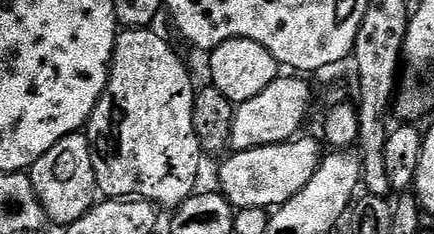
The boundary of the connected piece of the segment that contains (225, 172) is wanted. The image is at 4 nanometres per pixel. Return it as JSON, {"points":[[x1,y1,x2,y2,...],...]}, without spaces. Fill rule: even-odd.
{"points":[[305,136,230,154,219,171,222,194,237,209,276,209,285,205,310,182,323,156,320,140]]}

